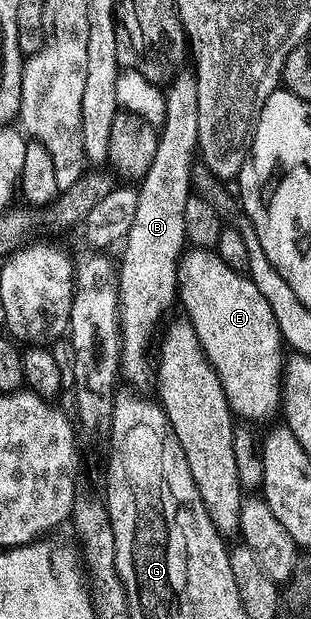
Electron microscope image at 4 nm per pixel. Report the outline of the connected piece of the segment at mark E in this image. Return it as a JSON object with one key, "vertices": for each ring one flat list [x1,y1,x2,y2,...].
{"vertices":[[188,249,180,256,176,270,176,290,179,306,184,306,183,314,192,324,194,333,198,333,198,341,218,373,218,381,222,381,222,389,233,416,252,425,257,425,263,419,272,419,275,415,277,418,282,407,286,344,278,329,278,321,274,321,270,304,266,302,266,297,262,297,262,293,258,293,258,285,254,285,245,272,230,269,230,265,226,265,226,261,222,261,215,250]]}

